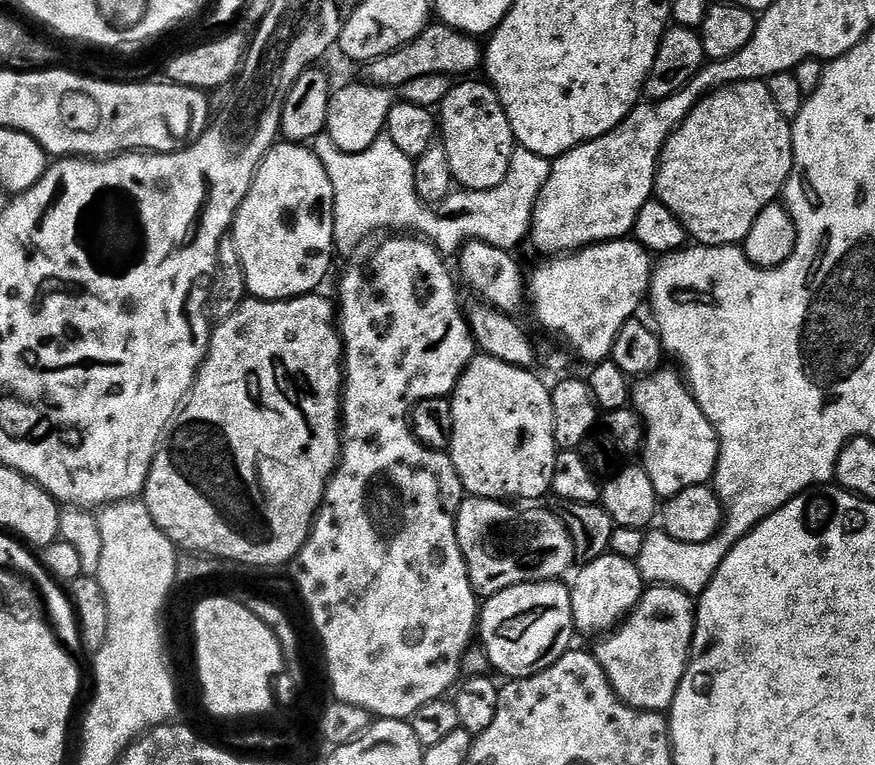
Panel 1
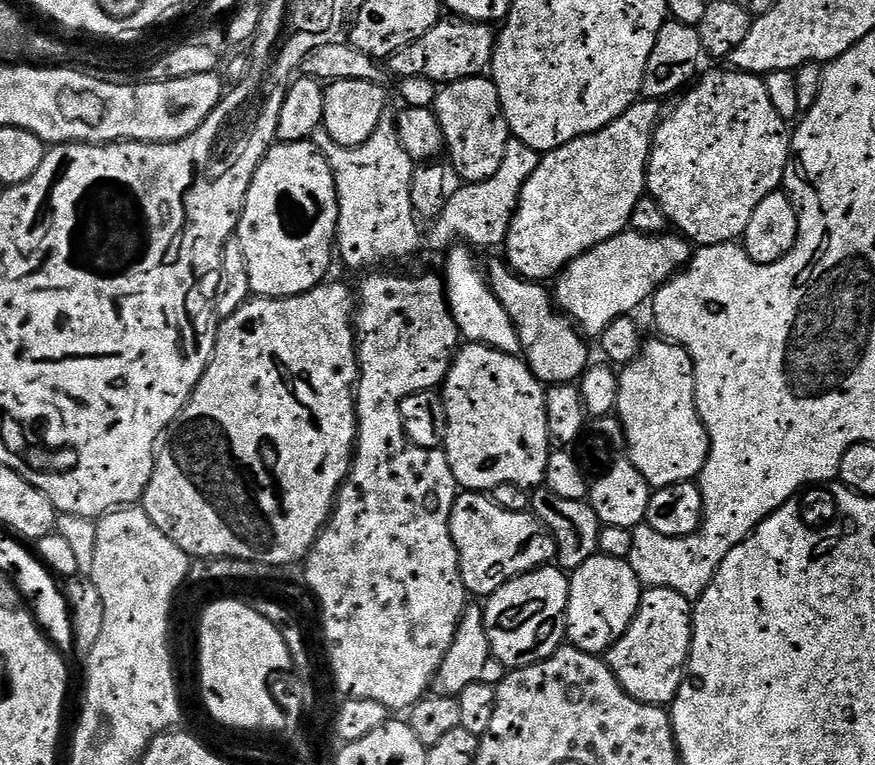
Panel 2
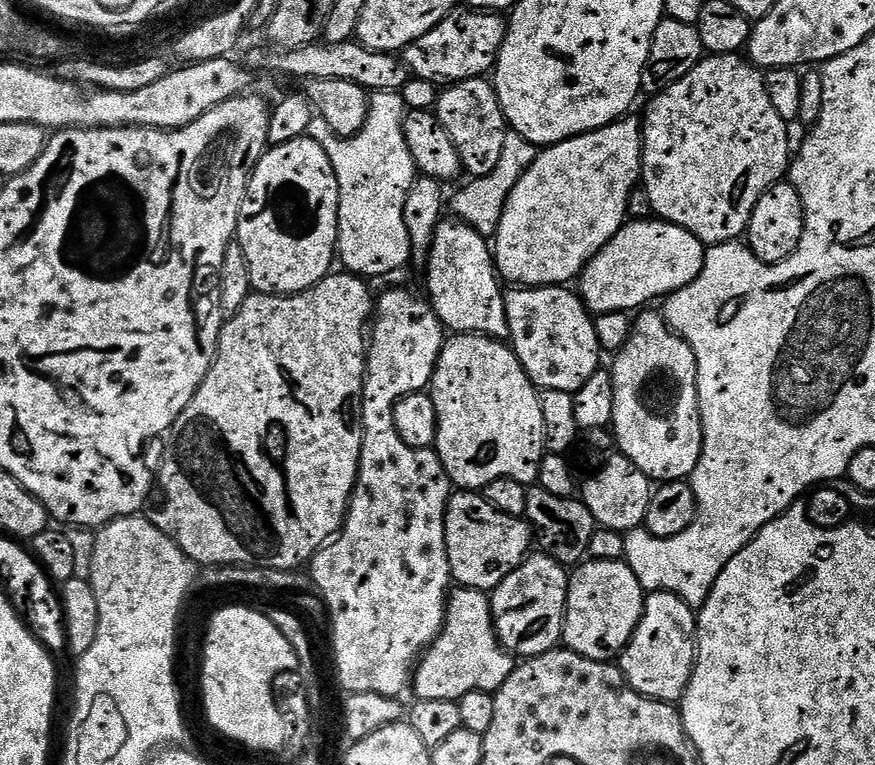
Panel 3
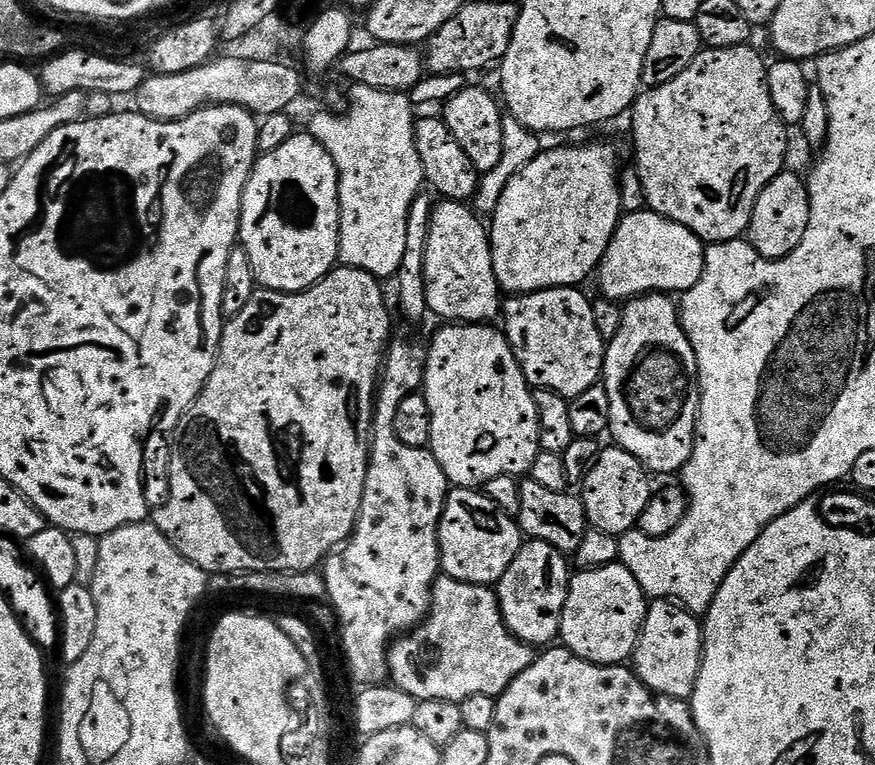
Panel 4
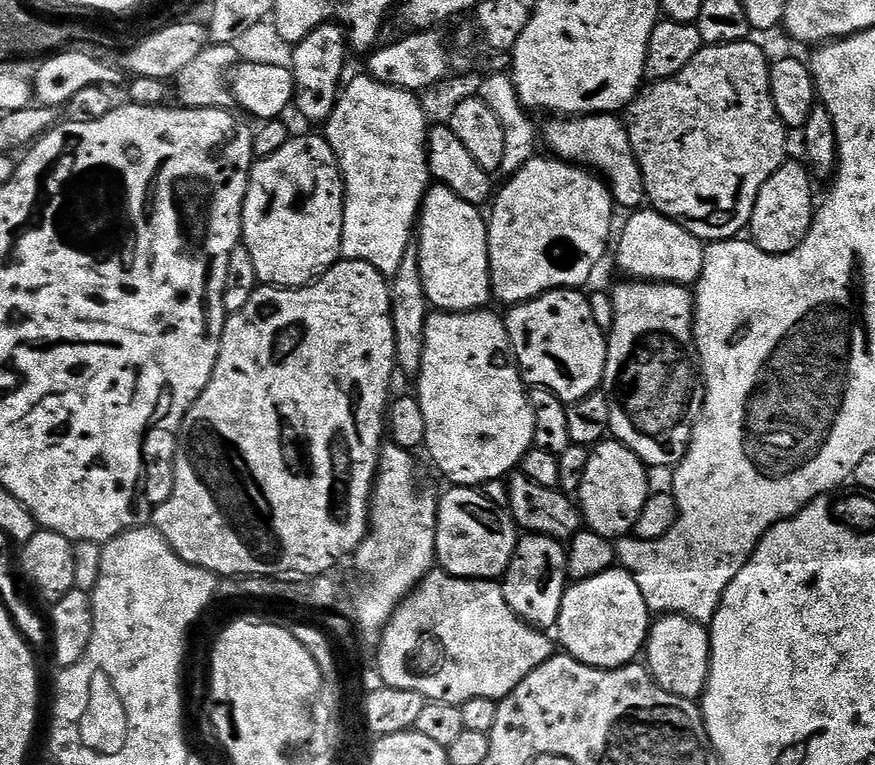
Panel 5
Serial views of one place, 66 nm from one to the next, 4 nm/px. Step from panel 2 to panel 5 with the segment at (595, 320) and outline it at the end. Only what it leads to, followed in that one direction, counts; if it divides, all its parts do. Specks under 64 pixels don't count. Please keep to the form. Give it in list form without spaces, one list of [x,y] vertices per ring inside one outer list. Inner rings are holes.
[[[633,211],[629,215],[632,217],[625,222],[621,232],[619,229],[614,240],[616,264],[625,272],[623,275],[633,280],[650,280],[658,284],[695,285],[702,274],[705,241],[699,240],[661,212],[644,211]]]

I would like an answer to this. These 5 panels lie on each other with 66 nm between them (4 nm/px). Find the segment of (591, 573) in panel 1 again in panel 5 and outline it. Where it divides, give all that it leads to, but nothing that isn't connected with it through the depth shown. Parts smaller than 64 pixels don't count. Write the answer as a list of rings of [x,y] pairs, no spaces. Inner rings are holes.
[[[619,566],[602,574],[569,583],[554,632],[567,655],[595,668],[625,668],[643,653],[648,642],[650,613],[638,582]]]

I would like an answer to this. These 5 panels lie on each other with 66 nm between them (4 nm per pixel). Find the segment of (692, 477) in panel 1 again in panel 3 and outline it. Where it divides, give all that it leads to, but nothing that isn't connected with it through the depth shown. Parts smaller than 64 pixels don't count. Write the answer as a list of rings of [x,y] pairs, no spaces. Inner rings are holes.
[[[652,310],[641,311],[639,315],[633,319],[632,333],[626,342],[626,346],[622,346],[622,350],[615,353],[613,360],[616,361],[610,364],[612,381],[614,382],[614,418],[612,419],[610,428],[614,433],[614,440],[618,445],[619,451],[630,462],[634,462],[634,466],[638,466],[638,470],[642,470],[642,474],[646,474],[648,479],[653,482],[669,484],[675,480],[688,480],[692,472],[698,466],[698,458],[704,452],[704,427],[700,421],[700,403],[698,402],[698,386],[696,385],[696,359],[694,358],[694,350],[692,347],[689,346],[680,335],[669,328],[663,315],[661,315],[659,311],[648,311]]]

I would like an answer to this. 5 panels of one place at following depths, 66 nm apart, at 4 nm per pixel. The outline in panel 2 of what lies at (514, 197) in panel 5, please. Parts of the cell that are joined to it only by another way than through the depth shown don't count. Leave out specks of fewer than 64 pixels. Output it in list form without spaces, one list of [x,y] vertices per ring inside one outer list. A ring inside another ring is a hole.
[[[637,99],[636,103],[629,106],[618,119],[607,124],[602,130],[598,130],[594,134],[586,134],[582,138],[574,138],[574,142],[566,142],[566,146],[558,146],[554,151],[541,155],[538,170],[534,170],[534,174],[528,179],[526,186],[522,190],[506,241],[506,249],[508,248],[506,263],[517,276],[533,282],[548,282],[548,279],[551,281],[553,278],[559,277],[560,273],[568,265],[573,264],[579,256],[586,254],[594,246],[614,238],[619,232],[623,232],[629,227],[631,215],[635,206],[638,205],[638,200],[646,195],[648,187],[648,159],[652,153],[652,135],[656,133],[656,126],[662,119],[660,108],[662,108],[662,104],[659,100]]]

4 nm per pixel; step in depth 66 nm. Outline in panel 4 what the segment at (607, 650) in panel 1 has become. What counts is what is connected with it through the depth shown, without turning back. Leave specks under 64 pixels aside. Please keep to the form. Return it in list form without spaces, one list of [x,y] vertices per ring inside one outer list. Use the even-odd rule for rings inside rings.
[[[652,600],[644,617],[644,628],[636,643],[636,651],[630,657],[636,677],[658,696],[687,701],[694,694],[703,657],[704,630],[701,621],[671,600]]]

